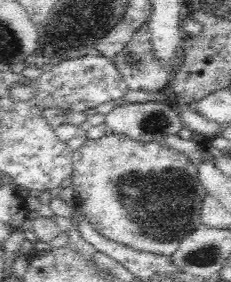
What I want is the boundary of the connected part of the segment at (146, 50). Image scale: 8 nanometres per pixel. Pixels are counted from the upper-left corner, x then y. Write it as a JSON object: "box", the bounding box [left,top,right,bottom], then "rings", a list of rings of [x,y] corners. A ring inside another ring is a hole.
{"box":[112,23,173,94],"rings":[[[145,23],[112,61],[128,90],[149,94],[167,92],[173,72],[159,66],[155,59],[147,26]]]}

